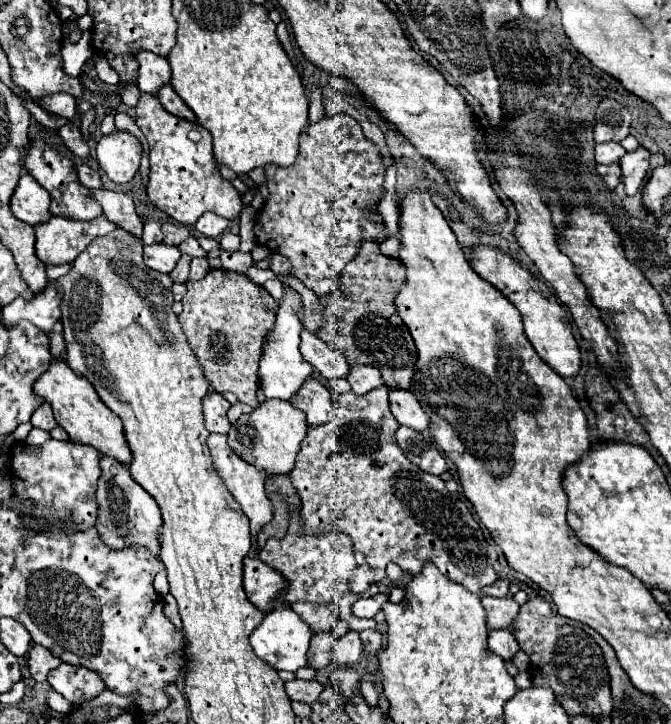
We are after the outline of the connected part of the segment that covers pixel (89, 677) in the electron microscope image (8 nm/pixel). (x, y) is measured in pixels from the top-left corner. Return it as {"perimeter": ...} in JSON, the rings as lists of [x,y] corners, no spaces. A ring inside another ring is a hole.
{"perimeter":[[[60,664],[48,674],[48,682],[74,706],[80,706],[82,702],[92,700],[106,690],[106,684],[98,672],[74,664]]]}

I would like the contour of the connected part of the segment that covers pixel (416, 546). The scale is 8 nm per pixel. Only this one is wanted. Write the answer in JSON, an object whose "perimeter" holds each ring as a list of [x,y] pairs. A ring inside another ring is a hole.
{"perimeter":[[[384,386],[384,388],[376,390],[376,392],[368,392],[368,396],[356,396],[354,392],[338,394],[338,398],[336,398],[336,418],[334,418],[332,422],[326,422],[326,424],[308,428],[308,434],[306,434],[306,438],[302,440],[302,448],[300,448],[298,456],[296,456],[296,464],[294,464],[292,472],[290,472],[292,486],[296,488],[296,492],[298,492],[300,500],[302,500],[302,516],[304,516],[304,522],[306,522],[304,532],[312,532],[312,534],[314,534],[314,532],[330,532],[330,530],[334,530],[336,526],[342,528],[342,532],[346,532],[346,534],[352,538],[354,548],[366,554],[366,564],[370,564],[370,566],[376,570],[376,582],[380,582],[380,580],[386,576],[384,570],[386,570],[386,564],[388,564],[388,562],[396,562],[402,570],[406,570],[406,572],[410,572],[410,574],[418,574],[418,572],[422,570],[424,562],[430,558],[430,560],[438,566],[438,570],[440,570],[444,576],[448,576],[448,578],[460,582],[466,590],[470,590],[470,592],[474,592],[474,594],[480,594],[486,586],[492,586],[492,584],[498,580],[498,574],[496,574],[496,570],[494,570],[494,564],[496,564],[496,560],[498,560],[498,552],[496,552],[496,550],[490,546],[490,542],[484,538],[484,532],[482,532],[480,524],[474,520],[470,508],[468,508],[458,496],[452,496],[452,494],[446,490],[444,480],[442,480],[442,478],[436,478],[436,476],[432,476],[432,474],[428,474],[428,472],[424,472],[424,470],[420,470],[420,468],[416,468],[416,464],[412,464],[412,462],[406,458],[406,454],[402,452],[402,448],[400,448],[398,442],[396,442],[396,430],[400,428],[400,424],[398,424],[398,420],[396,420],[396,418],[392,416],[392,412],[390,412],[388,394],[390,394],[390,388],[388,388],[388,386]]]}

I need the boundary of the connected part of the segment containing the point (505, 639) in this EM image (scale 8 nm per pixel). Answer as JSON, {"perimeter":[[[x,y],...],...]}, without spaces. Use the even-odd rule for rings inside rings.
{"perimeter":[[[490,630],[488,646],[492,652],[502,656],[504,660],[512,660],[516,652],[520,652],[520,646],[510,630]]]}

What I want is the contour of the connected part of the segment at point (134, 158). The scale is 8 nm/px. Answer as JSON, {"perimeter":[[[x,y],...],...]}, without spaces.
{"perimeter":[[[116,130],[108,136],[102,136],[96,146],[96,160],[102,172],[116,184],[124,184],[134,178],[140,158],[142,142],[126,130]]]}

